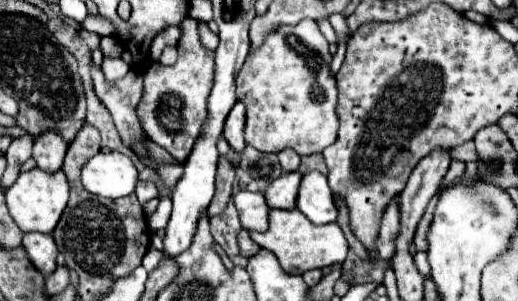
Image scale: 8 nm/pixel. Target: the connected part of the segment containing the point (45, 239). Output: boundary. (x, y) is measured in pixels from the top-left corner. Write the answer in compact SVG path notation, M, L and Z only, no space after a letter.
M24 234L22 244L26 248L30 262L42 276L48 276L56 270L58 248L50 234Z

